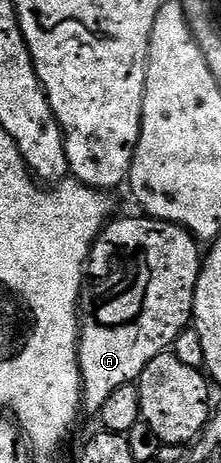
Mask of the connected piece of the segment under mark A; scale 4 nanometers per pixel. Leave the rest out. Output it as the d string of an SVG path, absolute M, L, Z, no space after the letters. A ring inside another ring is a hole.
M143 216L118 217L109 220L92 244L84 271L84 287L80 291L80 345L76 350L85 414L99 414L102 403L118 387L139 382L146 363L160 353L169 352L178 335L193 320L194 295L202 264L201 242L187 229L169 221L145 220Z

